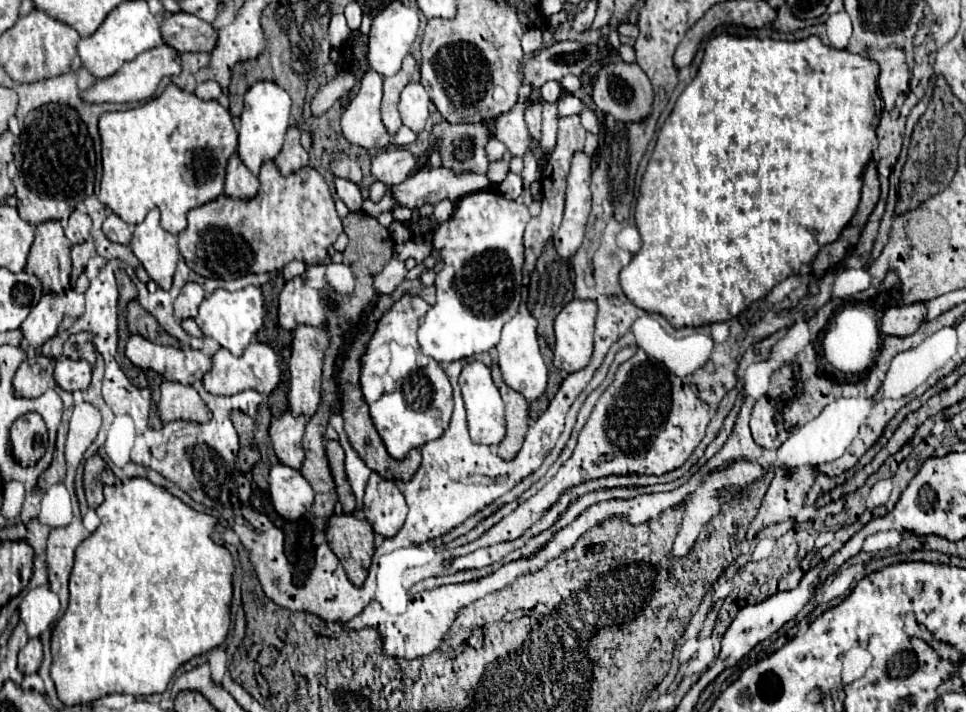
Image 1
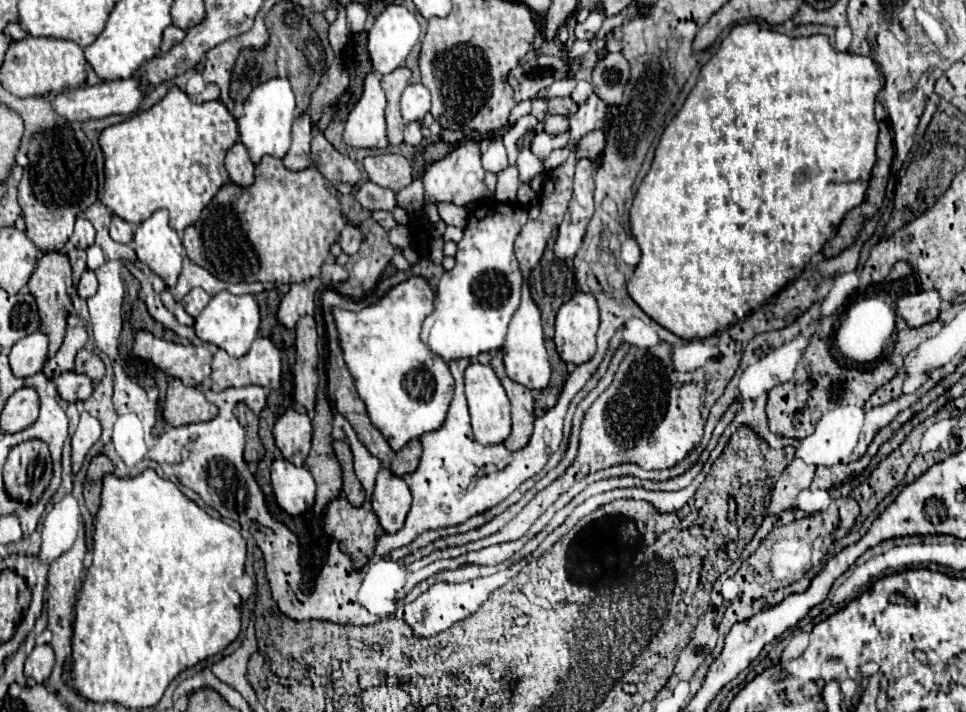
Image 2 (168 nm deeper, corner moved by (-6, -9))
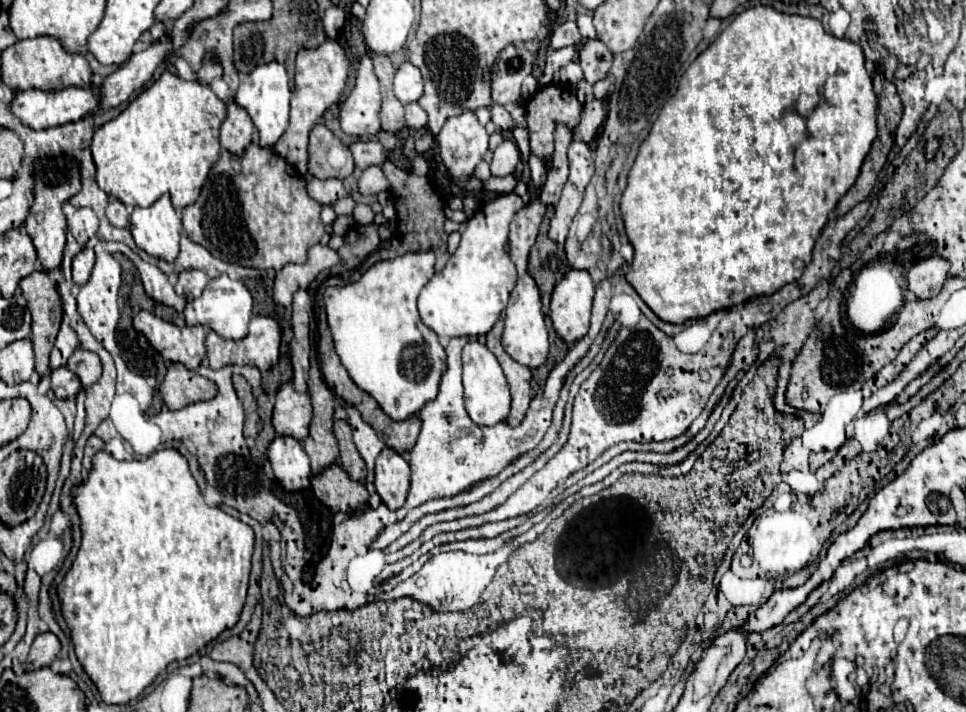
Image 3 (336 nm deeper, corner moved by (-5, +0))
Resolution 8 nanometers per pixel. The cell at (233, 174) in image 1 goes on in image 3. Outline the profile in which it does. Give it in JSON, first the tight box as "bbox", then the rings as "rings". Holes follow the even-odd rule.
{"bbox":[221,103,259,155],"rings":[[[235,103],[227,107],[227,119],[221,125],[221,147],[231,155],[245,155],[251,143],[259,143],[259,133],[245,109]]]}

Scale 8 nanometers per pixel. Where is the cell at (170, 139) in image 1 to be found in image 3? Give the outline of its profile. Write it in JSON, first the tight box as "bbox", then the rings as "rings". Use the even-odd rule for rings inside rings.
{"bbox":[91,71,227,209],"rings":[[[165,71],[149,89],[131,101],[119,117],[111,119],[95,131],[91,151],[97,165],[95,179],[99,187],[127,207],[149,207],[163,193],[171,195],[175,209],[193,205],[209,177],[209,171],[219,159],[219,129],[225,121],[225,115],[227,105],[207,85],[201,85],[199,81],[183,81],[181,77]]]}

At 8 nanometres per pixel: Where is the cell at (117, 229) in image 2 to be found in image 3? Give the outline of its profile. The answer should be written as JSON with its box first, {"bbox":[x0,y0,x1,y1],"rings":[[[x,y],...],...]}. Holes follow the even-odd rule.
{"bbox":[107,199,129,227],"rings":[[[111,199],[109,207],[107,207],[107,219],[115,227],[127,227],[129,225],[129,211],[127,211],[127,207],[121,201]]]}

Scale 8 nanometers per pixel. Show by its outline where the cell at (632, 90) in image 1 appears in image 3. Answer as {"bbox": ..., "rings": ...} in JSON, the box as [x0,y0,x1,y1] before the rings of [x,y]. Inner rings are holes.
{"bbox":[579,39,613,83],"rings":[[[589,39],[585,47],[579,51],[579,63],[583,67],[585,79],[589,83],[597,83],[611,73],[613,67],[613,53],[609,47],[599,39]]]}

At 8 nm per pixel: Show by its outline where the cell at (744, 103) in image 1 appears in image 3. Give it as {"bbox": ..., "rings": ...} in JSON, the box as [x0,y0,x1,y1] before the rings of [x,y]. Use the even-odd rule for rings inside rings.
{"bbox":[621,5,877,325],"rings":[[[763,5],[749,7],[743,13],[739,13],[731,21],[731,25],[683,73],[677,93],[661,109],[657,121],[651,127],[649,137],[643,141],[639,155],[629,171],[627,189],[621,197],[621,213],[627,237],[635,249],[635,259],[627,273],[627,281],[661,321],[675,325],[683,325],[691,319],[705,319],[711,313],[729,309],[735,303],[745,301],[753,295],[771,295],[783,285],[793,283],[797,277],[801,277],[803,269],[811,261],[811,249],[817,237],[821,235],[829,213],[835,209],[837,201],[849,191],[849,187],[853,187],[853,183],[857,181],[863,159],[867,157],[869,147],[877,137],[875,111],[877,97],[873,93],[871,77],[865,71],[863,49],[857,43],[837,39],[825,33],[821,21],[813,17],[785,15]],[[801,93],[807,93],[807,97],[817,97],[807,99],[807,111],[799,111],[797,103]]]}

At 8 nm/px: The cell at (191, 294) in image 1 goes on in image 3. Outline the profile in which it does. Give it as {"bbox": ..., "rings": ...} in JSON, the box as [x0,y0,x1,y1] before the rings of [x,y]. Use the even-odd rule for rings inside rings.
{"bbox":[175,269,209,301],"rings":[[[187,269],[187,271],[179,273],[175,291],[177,291],[177,295],[185,297],[187,301],[193,301],[203,293],[203,289],[207,287],[207,281],[209,281],[209,277],[203,271]]]}

